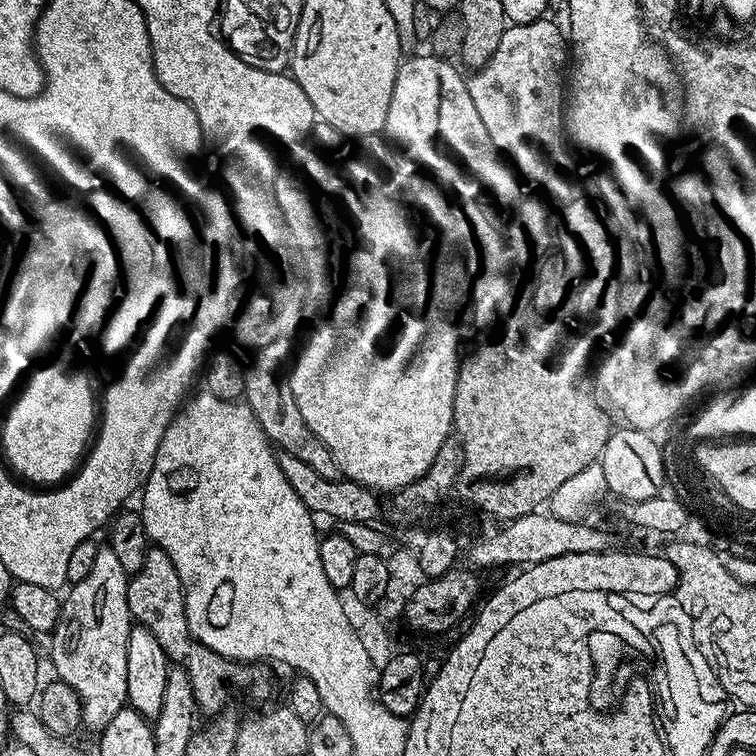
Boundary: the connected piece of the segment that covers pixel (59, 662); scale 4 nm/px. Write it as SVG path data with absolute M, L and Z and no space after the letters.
M101 546L98 558L90 574L67 589L68 597L63 597L60 606L60 620L50 633L52 639L52 664L56 667L55 675L65 680L78 694L82 706L82 724L85 729L93 728L96 734L103 732L104 727L128 704L126 690L126 642L130 630L134 627L132 611L128 609L128 581L130 573L122 570L114 550Z

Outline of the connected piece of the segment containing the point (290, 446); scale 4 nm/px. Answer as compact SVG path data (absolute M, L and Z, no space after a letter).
M284 338L275 339L261 344L255 349L253 356L256 357L250 362L247 361L244 370L244 400L248 409L252 411L254 418L258 418L262 430L279 451L294 454L294 458L306 462L306 466L310 466L310 470L317 474L322 474L322 478L339 480L340 467L338 462L334 462L334 454L330 454L330 450L316 437L314 430L306 426L306 418L302 418L298 402L294 402L294 394L286 379L286 361L290 356L289 341Z

